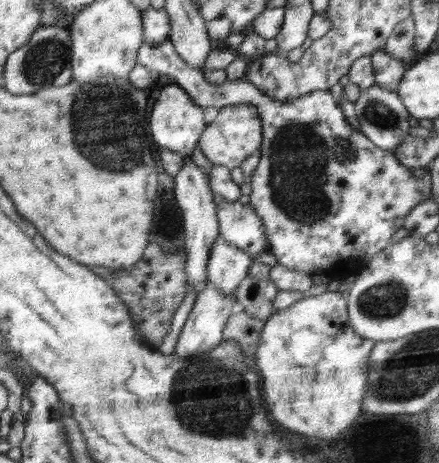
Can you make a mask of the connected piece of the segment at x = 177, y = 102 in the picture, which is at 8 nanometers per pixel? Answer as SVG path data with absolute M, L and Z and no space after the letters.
M174 83L161 90L151 111L151 134L160 150L169 149L179 153L184 161L191 160L205 127L205 108L195 104L183 88Z

